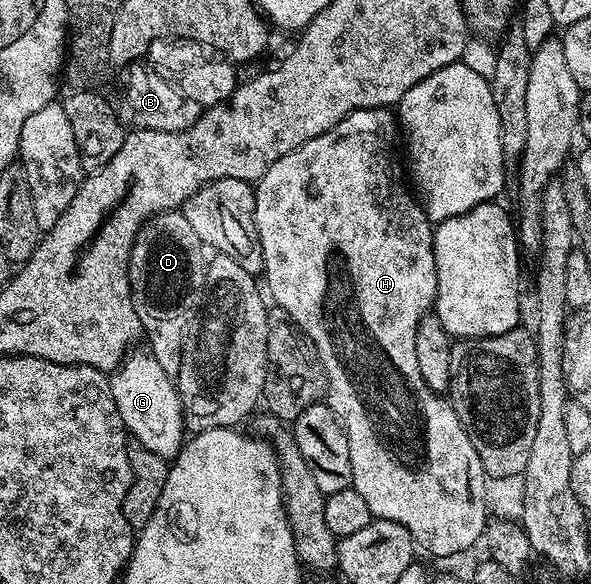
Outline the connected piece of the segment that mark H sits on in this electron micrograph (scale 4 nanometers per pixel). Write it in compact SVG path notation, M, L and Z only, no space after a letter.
M391 109L355 110L353 114L348 114L341 122L334 124L334 128L322 132L322 136L314 136L294 152L274 160L274 164L270 164L255 183L254 220L262 244L262 278L263 281L268 281L267 293L270 298L272 293L271 301L281 306L300 327L301 332L310 339L324 369L328 381L327 404L339 418L350 444L351 489L356 490L358 496L362 496L362 500L366 500L373 519L381 518L394 524L402 524L402 528L410 532L413 543L419 549L421 546L426 553L433 554L436 558L448 558L451 554L460 554L463 550L470 549L476 541L479 543L485 537L485 527L490 521L490 509L484 488L486 475L482 468L482 460L478 460L478 452L474 452L474 444L470 444L470 436L458 420L451 401L447 397L435 394L422 380L422 372L418 372L418 356L414 353L414 332L420 319L433 309L436 300L436 265L432 247L434 226L428 221L423 205L414 197L409 183L403 182L406 170L405 167L404 170L400 167L400 158L396 155L396 130L398 134L398 118Z

